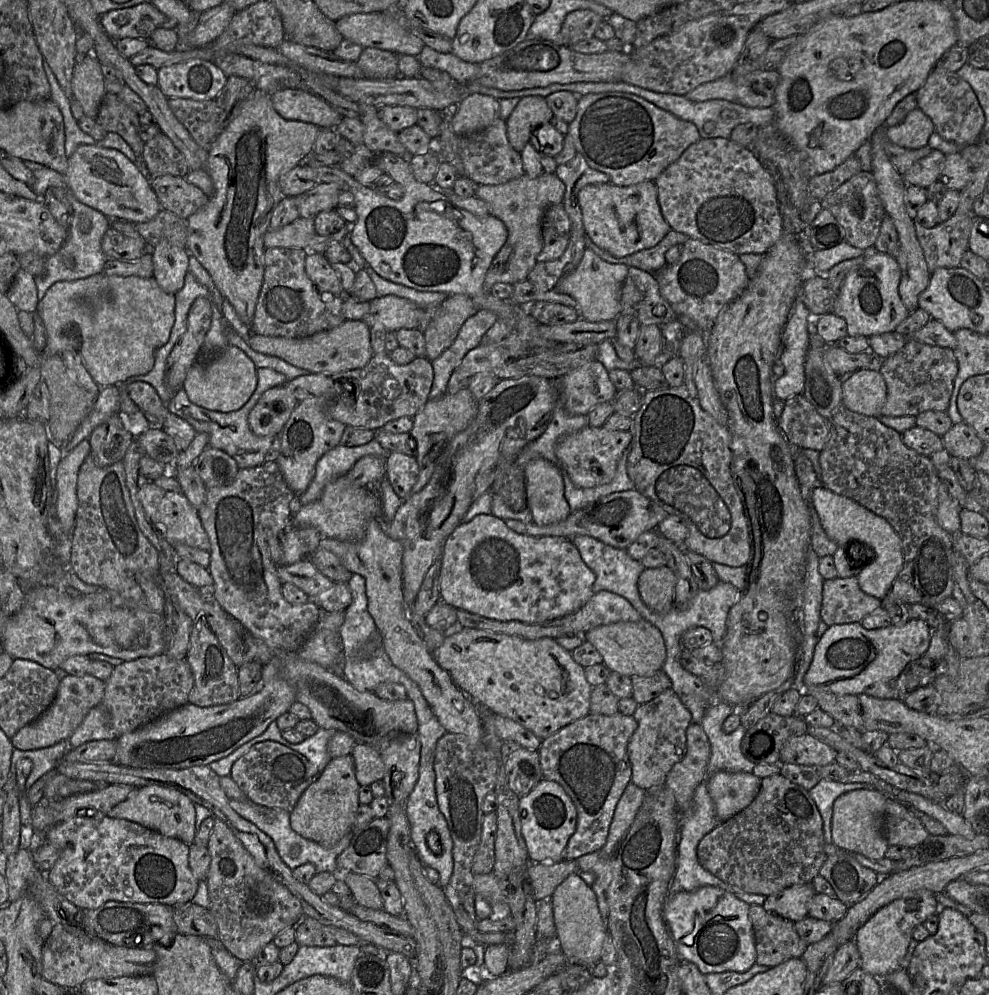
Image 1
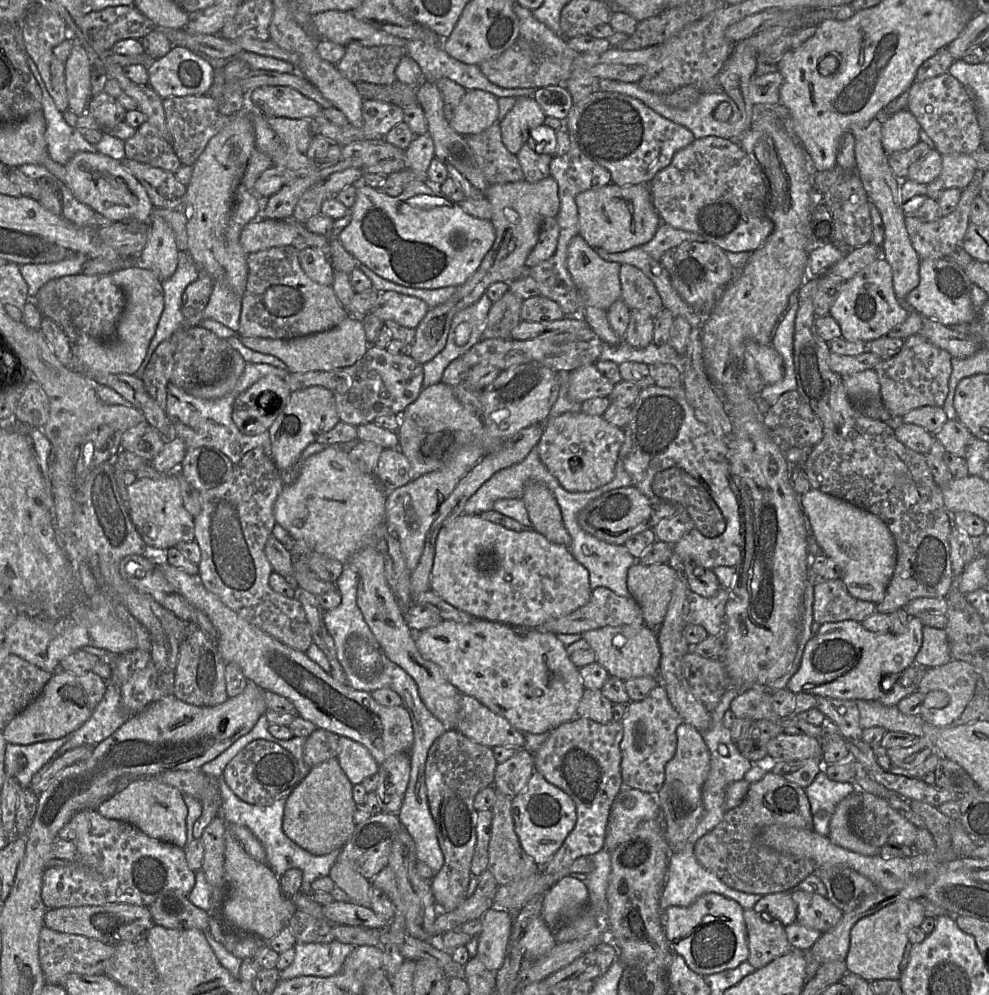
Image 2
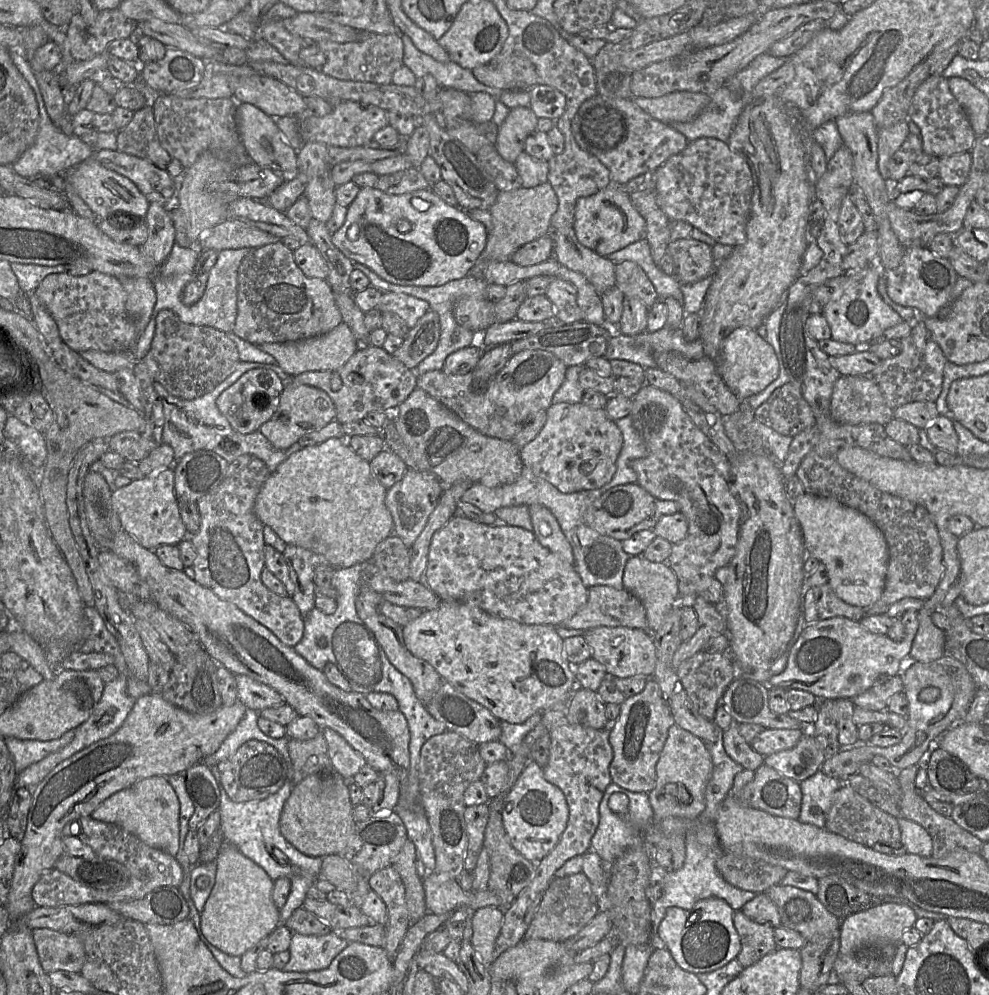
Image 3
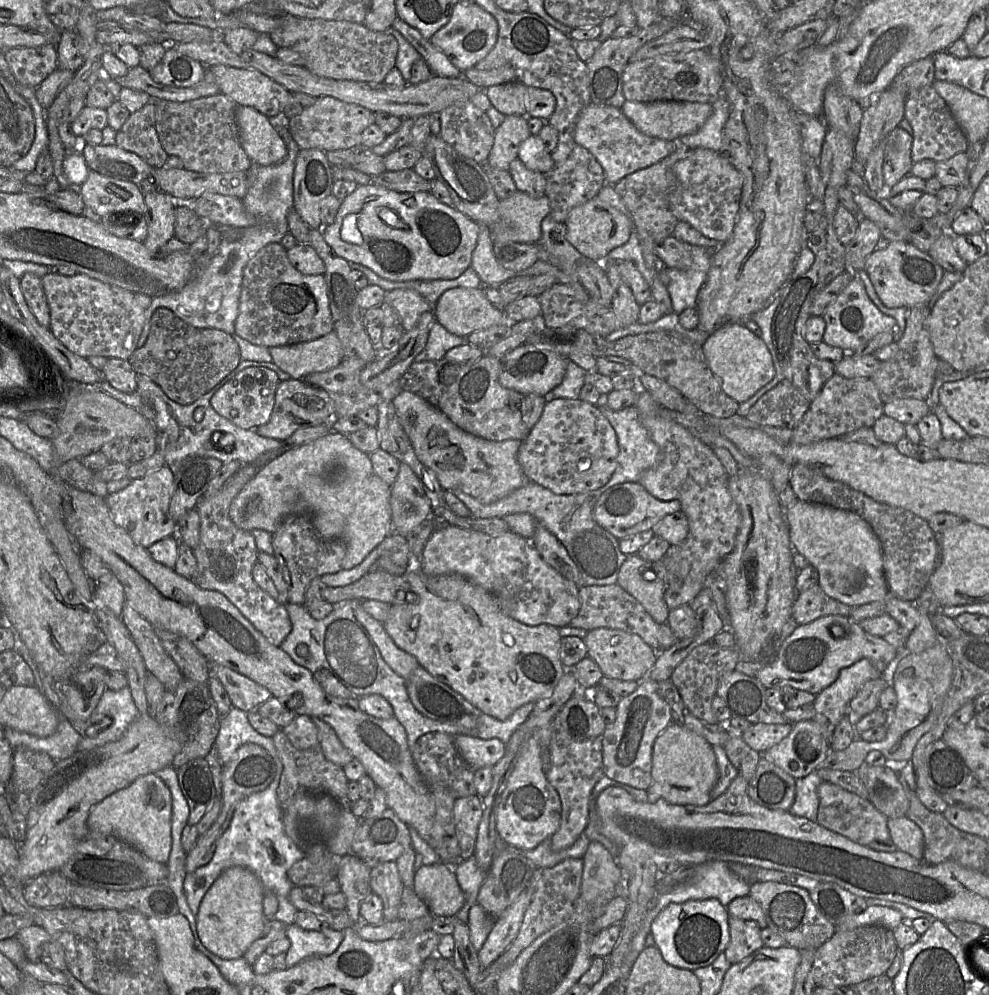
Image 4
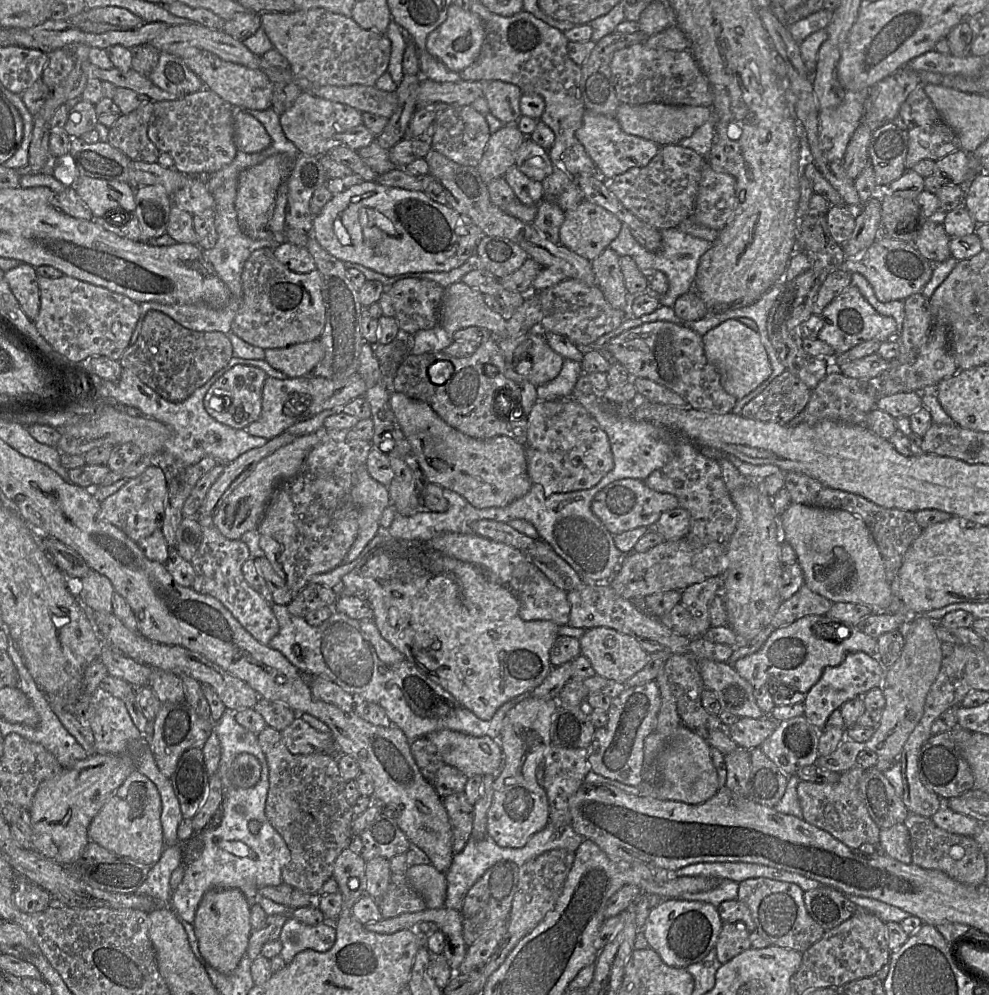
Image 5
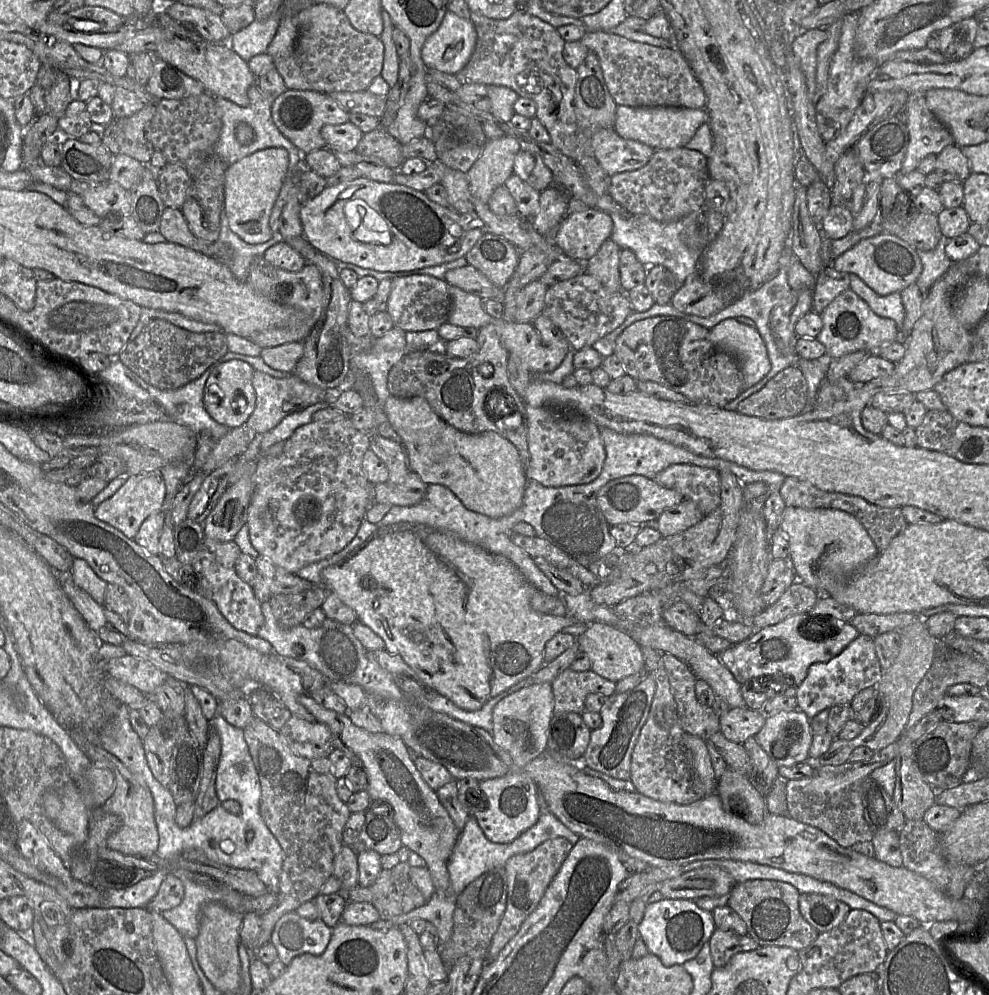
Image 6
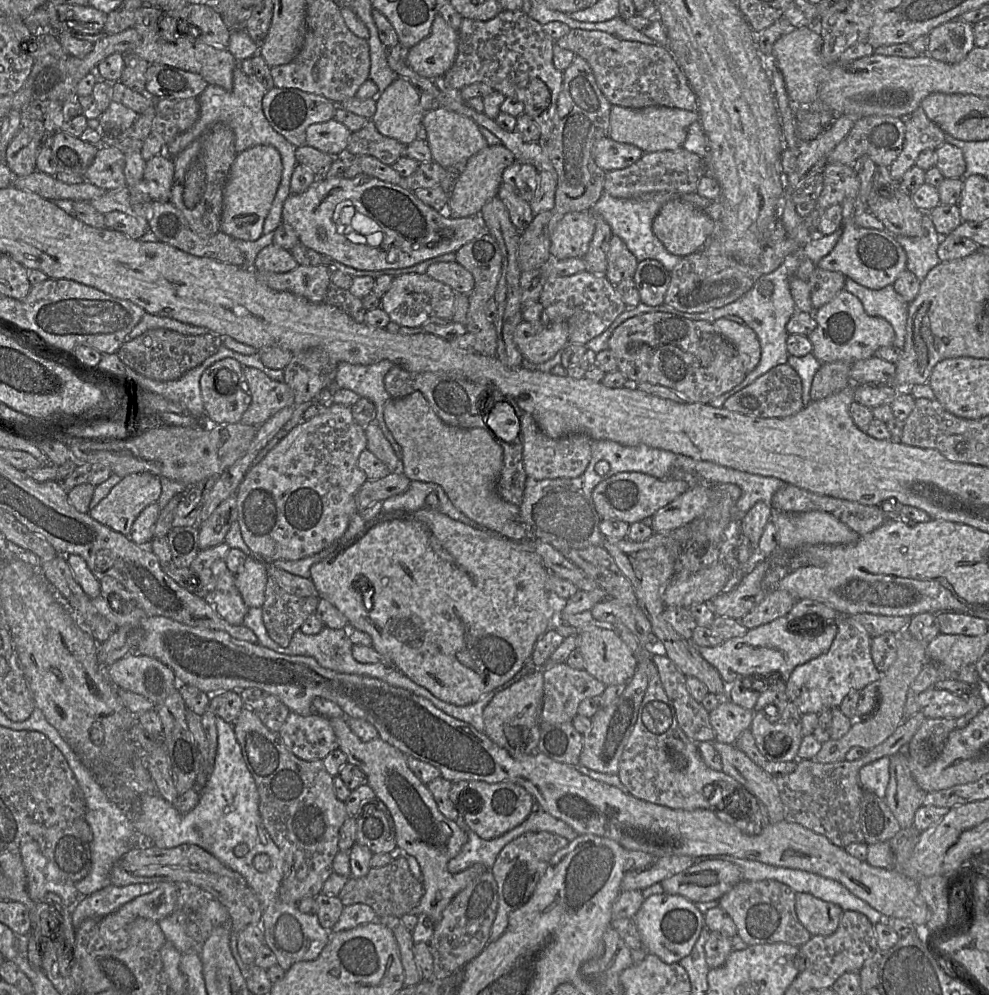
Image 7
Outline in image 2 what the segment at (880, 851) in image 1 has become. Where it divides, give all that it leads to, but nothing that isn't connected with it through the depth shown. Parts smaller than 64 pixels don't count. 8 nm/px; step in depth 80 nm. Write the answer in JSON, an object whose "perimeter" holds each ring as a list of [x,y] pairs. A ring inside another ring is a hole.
{"perimeter":[[[854,792],[837,804],[830,820],[828,837],[832,843],[844,849],[865,856],[877,856],[880,854],[880,847],[865,842],[851,826],[851,816],[860,803],[861,794]]]}

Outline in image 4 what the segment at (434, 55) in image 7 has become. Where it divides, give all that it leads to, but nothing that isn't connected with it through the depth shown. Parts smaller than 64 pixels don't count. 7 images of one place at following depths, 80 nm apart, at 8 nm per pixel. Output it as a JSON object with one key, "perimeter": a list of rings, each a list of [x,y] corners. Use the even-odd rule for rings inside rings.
{"perimeter":[[[458,2],[453,8],[449,22],[431,38],[431,43],[440,49],[461,72],[473,68],[494,47],[498,37],[498,23],[485,9],[473,3]]]}

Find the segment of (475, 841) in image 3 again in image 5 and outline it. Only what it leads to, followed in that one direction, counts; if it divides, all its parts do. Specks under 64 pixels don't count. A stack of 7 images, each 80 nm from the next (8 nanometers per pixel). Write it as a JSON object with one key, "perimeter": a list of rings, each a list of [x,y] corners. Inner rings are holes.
{"perimeter":[[[456,793],[446,796],[442,799],[444,808],[446,809],[453,830],[453,851],[461,852],[472,837],[473,831],[473,815],[474,805],[470,804],[464,793]]]}

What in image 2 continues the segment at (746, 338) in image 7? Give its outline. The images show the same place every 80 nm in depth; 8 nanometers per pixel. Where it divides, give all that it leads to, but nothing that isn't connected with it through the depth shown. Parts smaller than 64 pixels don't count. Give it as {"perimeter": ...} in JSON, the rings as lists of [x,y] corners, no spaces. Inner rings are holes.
{"perimeter":[[[747,340],[745,348],[754,358],[765,386],[782,379],[784,362],[772,345],[760,345],[753,340]]]}

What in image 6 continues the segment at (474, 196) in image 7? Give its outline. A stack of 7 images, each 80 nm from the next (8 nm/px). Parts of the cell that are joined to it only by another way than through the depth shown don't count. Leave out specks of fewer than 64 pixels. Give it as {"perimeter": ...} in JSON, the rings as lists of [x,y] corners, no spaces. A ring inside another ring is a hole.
{"perimeter":[[[504,134],[488,140],[480,156],[466,173],[471,194],[487,203],[492,192],[513,173],[514,159],[519,150],[518,141]]]}

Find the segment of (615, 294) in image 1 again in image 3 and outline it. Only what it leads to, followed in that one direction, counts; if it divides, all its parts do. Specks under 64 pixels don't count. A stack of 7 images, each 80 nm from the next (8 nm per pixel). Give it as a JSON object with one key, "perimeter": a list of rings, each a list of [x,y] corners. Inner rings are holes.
{"perimeter":[[[573,230],[564,233],[549,231],[552,239],[552,258],[563,267],[581,274],[598,295],[615,286],[615,264],[606,257],[582,246]]]}

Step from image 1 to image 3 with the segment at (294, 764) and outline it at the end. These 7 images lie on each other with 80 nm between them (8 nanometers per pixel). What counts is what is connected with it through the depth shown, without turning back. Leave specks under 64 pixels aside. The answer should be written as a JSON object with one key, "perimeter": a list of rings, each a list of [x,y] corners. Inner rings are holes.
{"perimeter":[[[259,740],[242,744],[233,756],[218,764],[218,769],[225,792],[237,803],[267,798],[291,782],[293,774],[289,756],[284,758],[273,746]]]}

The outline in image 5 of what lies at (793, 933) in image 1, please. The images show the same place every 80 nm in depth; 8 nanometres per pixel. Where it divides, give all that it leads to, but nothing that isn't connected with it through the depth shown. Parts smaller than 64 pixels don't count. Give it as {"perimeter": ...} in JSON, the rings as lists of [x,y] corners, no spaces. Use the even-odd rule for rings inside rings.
{"perimeter":[[[742,922],[723,924],[714,948],[720,963],[724,965],[742,952],[751,949],[749,937],[750,932]]]}

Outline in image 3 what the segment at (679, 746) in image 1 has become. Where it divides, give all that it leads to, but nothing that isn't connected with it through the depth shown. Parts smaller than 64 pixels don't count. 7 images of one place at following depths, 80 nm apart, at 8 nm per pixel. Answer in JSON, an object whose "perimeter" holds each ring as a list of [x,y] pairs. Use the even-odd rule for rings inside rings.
{"perimeter":[[[652,677],[648,678],[642,692],[626,698],[620,705],[620,715],[609,727],[609,742],[613,748],[610,776],[615,784],[625,789],[649,793],[656,784],[656,765],[669,728],[675,724],[674,717],[663,698],[660,686]]]}

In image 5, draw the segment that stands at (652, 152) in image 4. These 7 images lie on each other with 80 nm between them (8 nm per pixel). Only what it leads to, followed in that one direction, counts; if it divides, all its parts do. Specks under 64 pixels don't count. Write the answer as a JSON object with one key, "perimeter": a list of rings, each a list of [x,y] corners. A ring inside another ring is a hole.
{"perimeter":[[[586,110],[576,137],[595,164],[598,174],[605,181],[610,181],[632,168],[647,166],[661,148],[653,141],[625,133],[615,117],[595,114]]]}

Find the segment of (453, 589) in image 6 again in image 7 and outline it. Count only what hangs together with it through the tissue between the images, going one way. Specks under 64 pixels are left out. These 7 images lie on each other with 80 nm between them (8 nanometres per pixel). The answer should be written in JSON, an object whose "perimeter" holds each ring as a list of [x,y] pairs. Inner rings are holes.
{"perimeter":[[[435,493],[426,498],[427,507],[414,512],[381,512],[368,522],[369,528],[351,546],[336,556],[318,562],[310,568],[310,579],[320,598],[331,602],[347,619],[348,628],[366,632],[372,638],[372,646],[397,670],[416,684],[429,690],[445,702],[464,706],[477,702],[484,694],[511,680],[529,662],[539,638],[552,628],[559,615],[562,624],[569,625],[568,615],[561,615],[559,604],[547,589],[549,571],[541,557],[530,547],[529,540],[515,541],[487,529],[473,528],[437,511],[439,505]]]}

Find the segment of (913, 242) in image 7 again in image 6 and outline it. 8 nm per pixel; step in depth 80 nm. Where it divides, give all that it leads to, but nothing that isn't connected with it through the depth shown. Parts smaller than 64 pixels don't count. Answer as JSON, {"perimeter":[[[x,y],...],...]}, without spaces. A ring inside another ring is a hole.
{"perimeter":[[[942,237],[936,248],[931,251],[917,251],[923,269],[916,284],[924,295],[938,279],[944,277],[953,264],[945,254],[945,245],[950,239],[952,238]]]}

